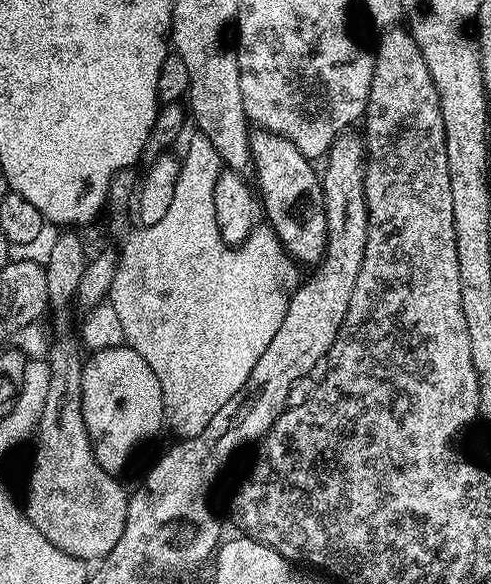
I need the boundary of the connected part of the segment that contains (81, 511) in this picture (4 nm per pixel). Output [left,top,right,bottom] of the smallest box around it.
[23,337,129,562]

